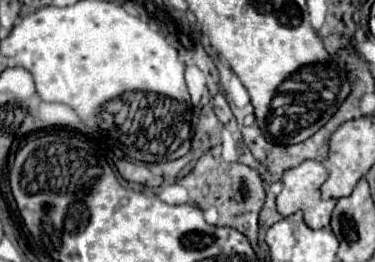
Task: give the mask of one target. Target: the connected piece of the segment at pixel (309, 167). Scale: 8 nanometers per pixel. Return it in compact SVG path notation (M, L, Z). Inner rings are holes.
M307 159L301 165L287 169L283 173L283 189L277 195L277 211L281 215L291 215L295 211L305 213L305 223L311 229L329 227L329 219L335 207L335 199L323 201L319 187L327 179L327 169L323 163Z

